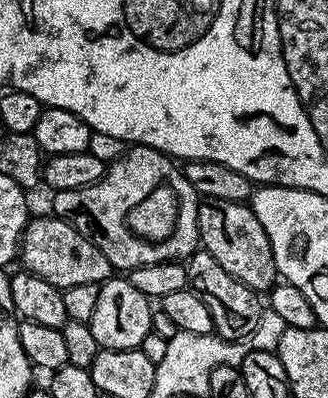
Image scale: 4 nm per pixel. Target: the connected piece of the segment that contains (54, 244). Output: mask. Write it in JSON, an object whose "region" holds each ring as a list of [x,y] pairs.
{"region":[[[34,217],[26,224],[20,244],[20,263],[25,270],[63,289],[85,283],[101,285],[111,278],[112,268],[108,257],[100,253],[96,244],[80,234],[73,223],[66,223],[57,217],[49,218]]]}

